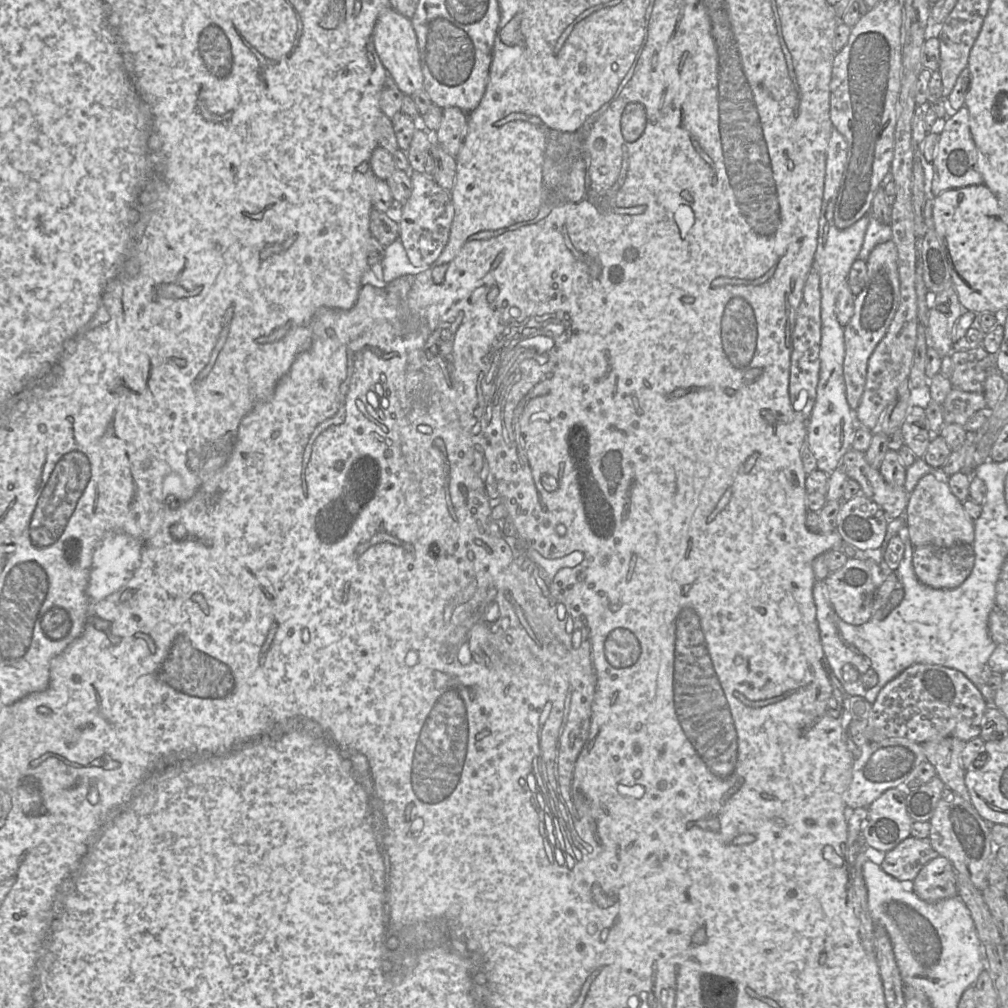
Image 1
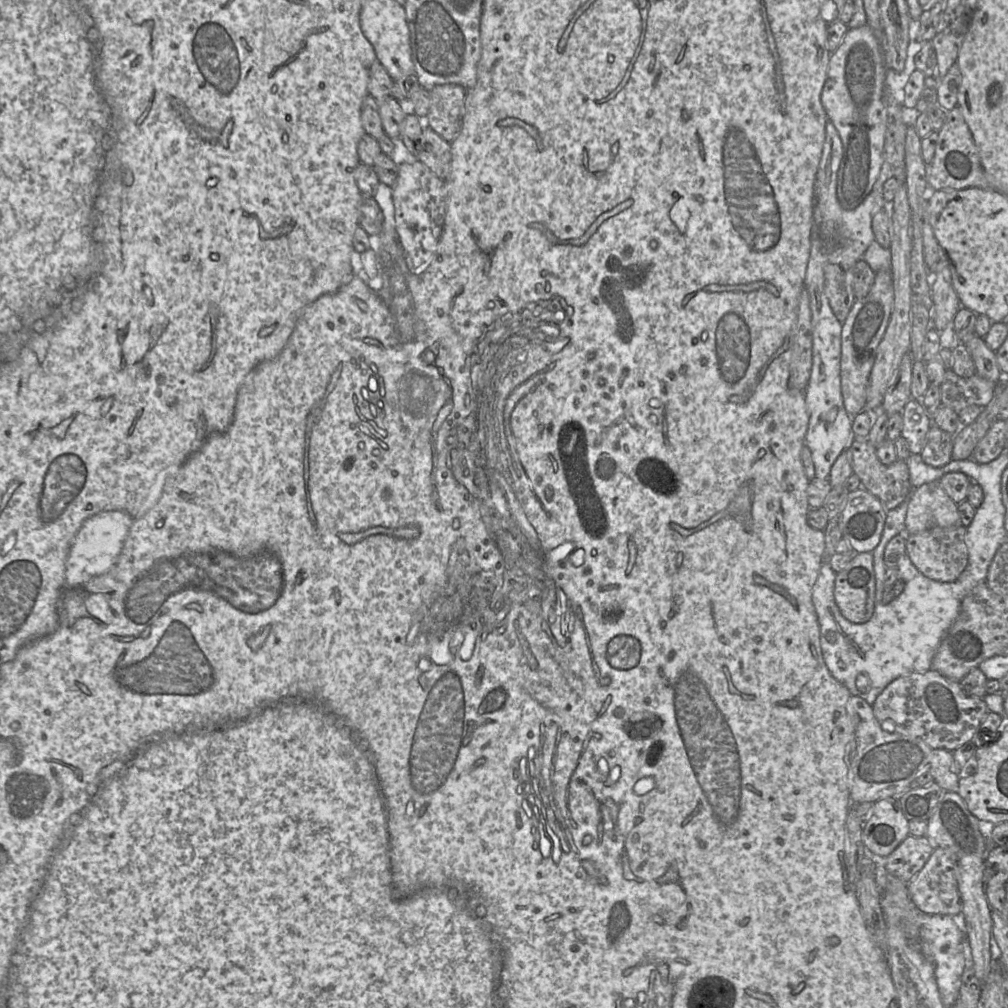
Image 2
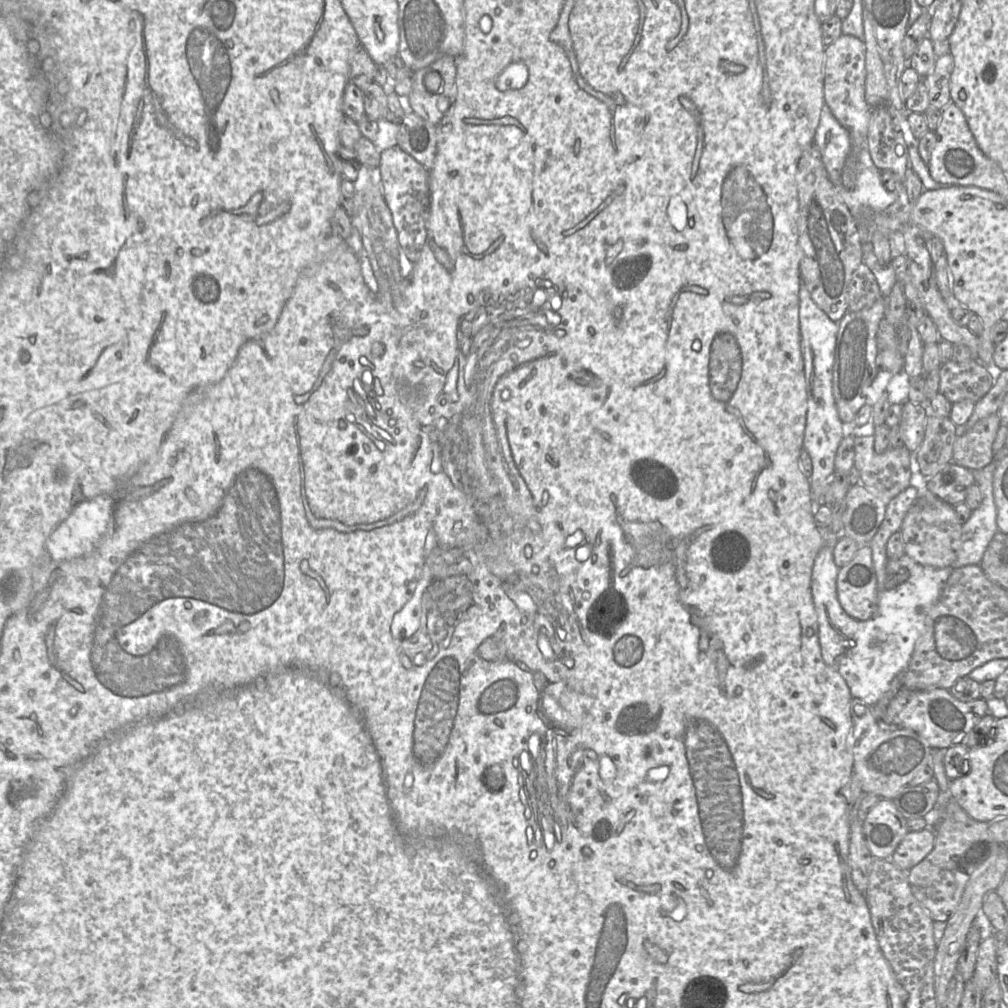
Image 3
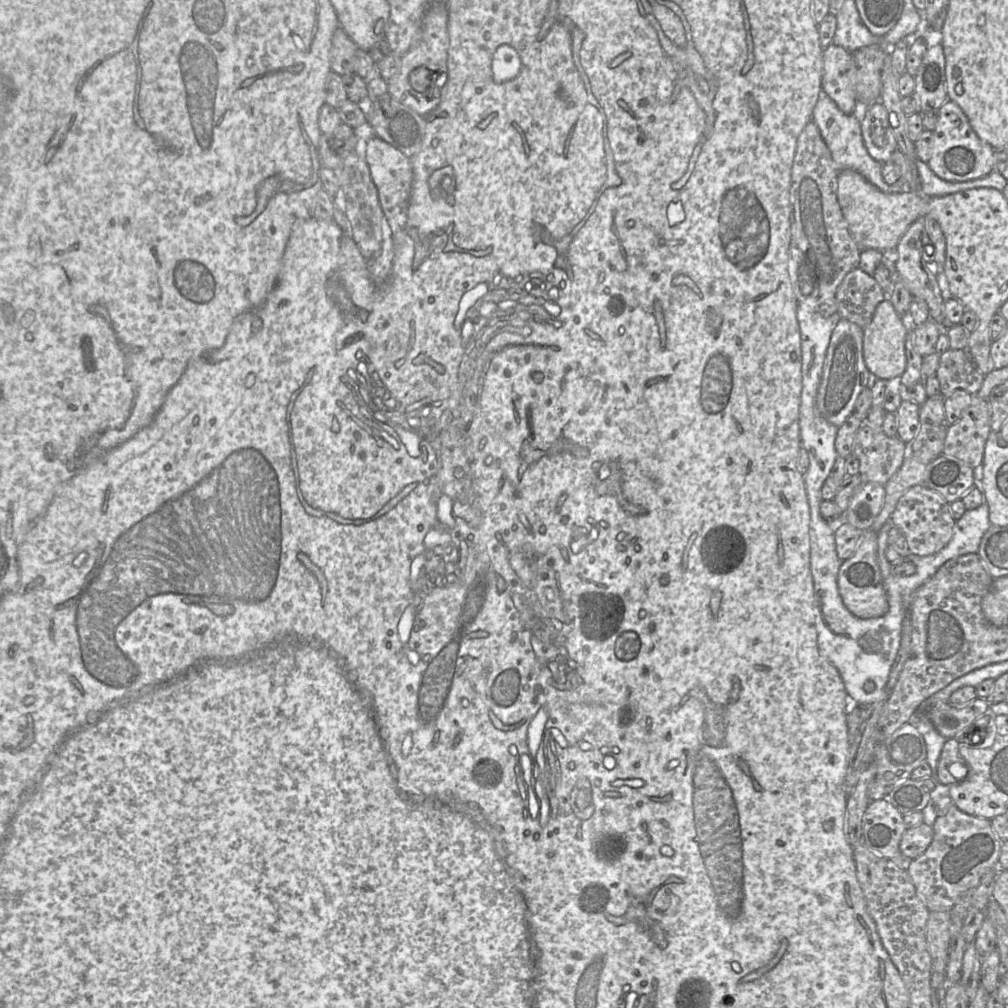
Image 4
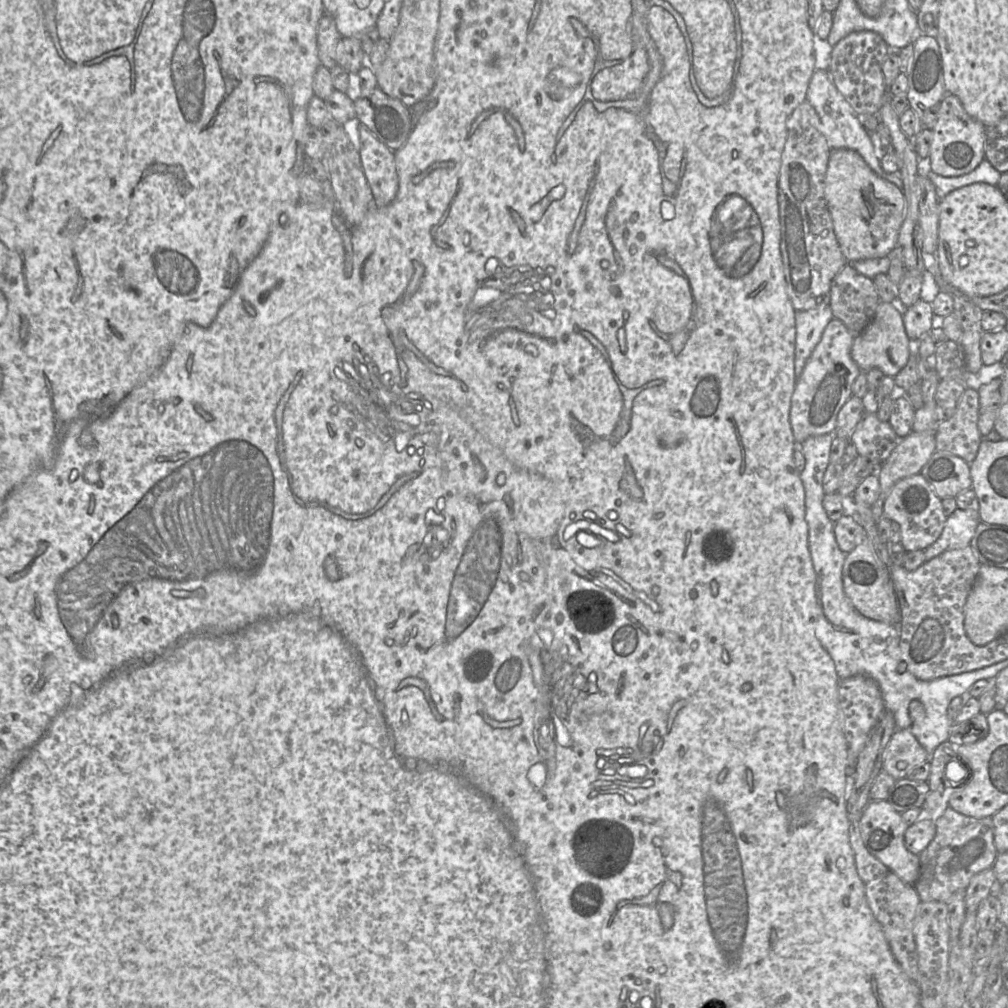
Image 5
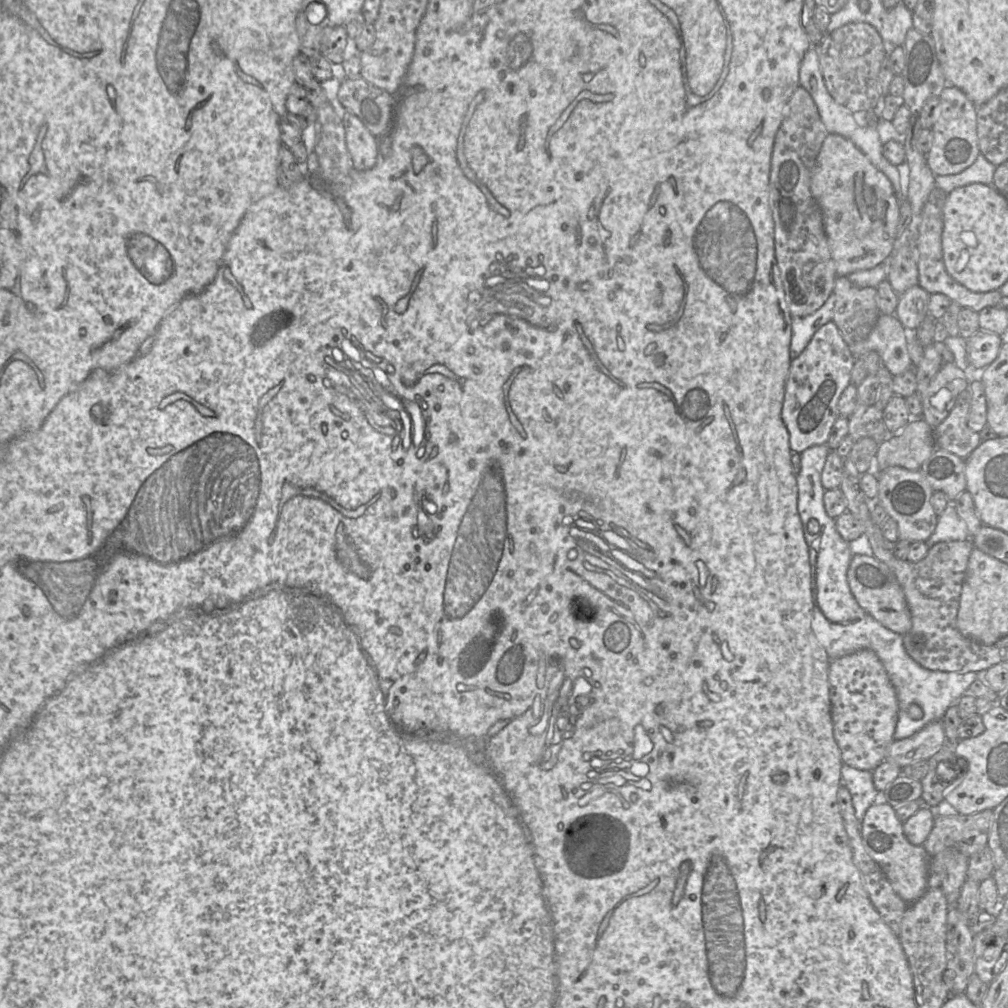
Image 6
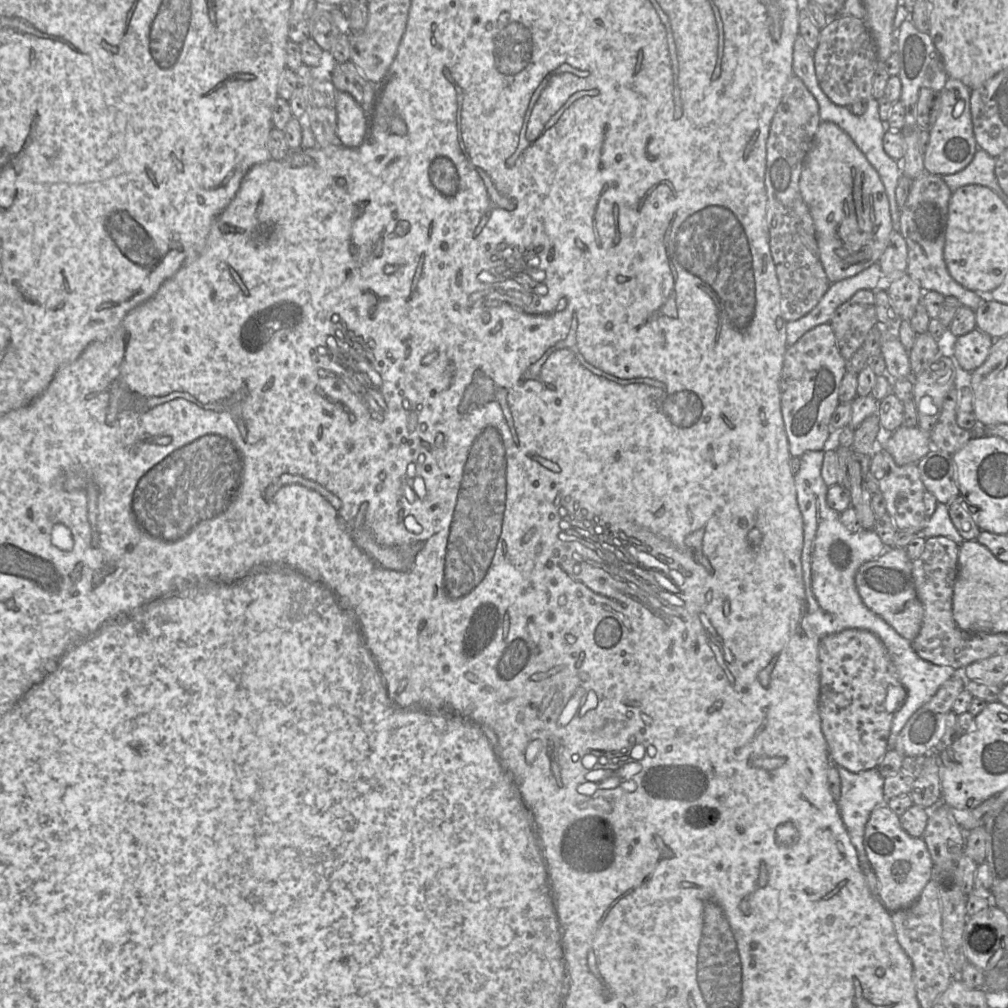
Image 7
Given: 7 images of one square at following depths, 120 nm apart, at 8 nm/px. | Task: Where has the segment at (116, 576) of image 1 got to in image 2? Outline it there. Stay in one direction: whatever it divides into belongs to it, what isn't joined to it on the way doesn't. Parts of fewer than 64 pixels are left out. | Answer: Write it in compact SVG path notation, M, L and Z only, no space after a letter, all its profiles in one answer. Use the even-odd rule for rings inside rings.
M118 510L102 512L85 520L69 550L65 584L74 589L109 571L122 551L131 524L131 516Z

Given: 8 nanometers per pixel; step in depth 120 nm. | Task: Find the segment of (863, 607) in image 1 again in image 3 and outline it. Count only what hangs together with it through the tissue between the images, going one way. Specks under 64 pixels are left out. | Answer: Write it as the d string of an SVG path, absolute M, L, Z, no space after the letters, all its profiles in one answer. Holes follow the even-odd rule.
M861 545L837 576L837 597L841 607L852 618L866 621L878 607L878 587L870 545Z

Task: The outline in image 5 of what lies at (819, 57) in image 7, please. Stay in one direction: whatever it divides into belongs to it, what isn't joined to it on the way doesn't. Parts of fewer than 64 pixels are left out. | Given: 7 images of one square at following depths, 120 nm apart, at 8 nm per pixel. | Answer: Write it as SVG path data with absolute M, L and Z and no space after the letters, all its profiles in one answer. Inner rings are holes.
M870 30L852 32L833 46L828 72L837 90L844 96L856 114L879 114L881 105L888 98L888 88L883 76L883 63L887 54L888 44L881 35Z

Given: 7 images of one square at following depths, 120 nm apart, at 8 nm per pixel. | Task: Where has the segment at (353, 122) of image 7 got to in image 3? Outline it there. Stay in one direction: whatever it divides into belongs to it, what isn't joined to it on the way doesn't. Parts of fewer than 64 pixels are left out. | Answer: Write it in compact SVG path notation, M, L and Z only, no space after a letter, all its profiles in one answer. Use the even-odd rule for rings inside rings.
M397 145L380 152L379 171L385 201L391 211L398 241L407 258L416 262L427 238L430 216L429 171Z

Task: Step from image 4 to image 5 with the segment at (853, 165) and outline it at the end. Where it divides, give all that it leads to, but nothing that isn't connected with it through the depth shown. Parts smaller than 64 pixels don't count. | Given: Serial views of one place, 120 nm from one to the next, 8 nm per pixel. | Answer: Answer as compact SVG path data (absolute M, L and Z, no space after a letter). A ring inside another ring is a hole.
M814 70L806 92L806 100L819 116L822 125L822 133L830 149L849 149L856 151L878 176L894 184L903 192L904 185L900 173L896 171L893 174L888 174L883 171L875 155L871 137L858 119L859 114L855 113L844 96L837 90L828 70Z

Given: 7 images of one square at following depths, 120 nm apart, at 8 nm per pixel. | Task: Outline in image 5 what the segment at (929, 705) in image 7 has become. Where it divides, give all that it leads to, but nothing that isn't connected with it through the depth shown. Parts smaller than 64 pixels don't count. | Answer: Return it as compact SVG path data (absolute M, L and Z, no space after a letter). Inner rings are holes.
M897 729L884 750L882 770L897 781L927 761L928 753L915 736L909 730Z

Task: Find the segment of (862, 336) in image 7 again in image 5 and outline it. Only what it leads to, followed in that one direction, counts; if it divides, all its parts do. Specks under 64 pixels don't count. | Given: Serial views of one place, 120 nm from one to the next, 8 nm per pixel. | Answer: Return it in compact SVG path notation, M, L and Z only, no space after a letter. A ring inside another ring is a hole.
M845 265L830 287L830 308L849 333L857 337L873 320L880 298L873 280Z

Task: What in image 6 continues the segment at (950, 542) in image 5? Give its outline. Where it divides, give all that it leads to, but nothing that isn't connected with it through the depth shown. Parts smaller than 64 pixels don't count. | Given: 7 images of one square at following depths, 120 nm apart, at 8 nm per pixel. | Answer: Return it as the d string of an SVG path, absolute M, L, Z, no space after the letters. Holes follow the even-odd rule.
M949 501L943 513L938 517L936 528L926 544L930 548L938 542L967 539L969 539L967 525L958 516L954 503Z

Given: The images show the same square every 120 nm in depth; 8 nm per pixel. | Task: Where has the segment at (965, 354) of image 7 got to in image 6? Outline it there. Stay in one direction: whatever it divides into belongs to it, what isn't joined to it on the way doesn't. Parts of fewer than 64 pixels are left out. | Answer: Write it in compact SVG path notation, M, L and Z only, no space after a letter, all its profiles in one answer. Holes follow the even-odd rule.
M977 331L966 339L966 351L970 365L978 370L988 367L998 356L1003 344L1001 335Z

